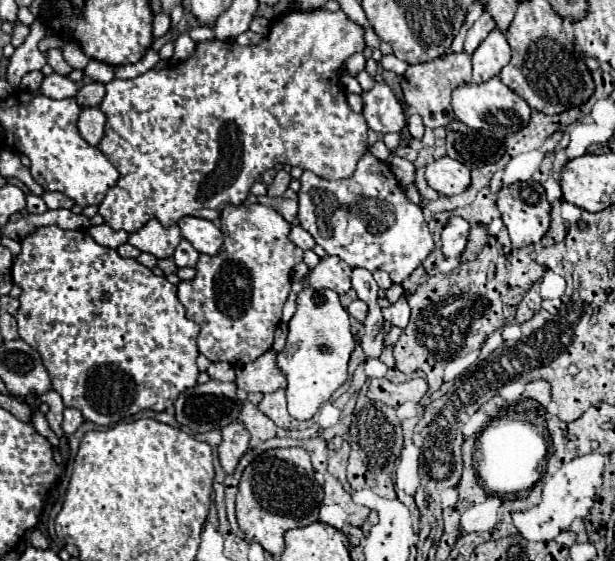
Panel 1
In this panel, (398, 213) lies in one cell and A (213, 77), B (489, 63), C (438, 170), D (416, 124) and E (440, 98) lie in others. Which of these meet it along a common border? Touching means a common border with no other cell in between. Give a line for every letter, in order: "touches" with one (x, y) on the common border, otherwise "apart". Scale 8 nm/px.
A: touches (334, 178)
B: apart
C: apart
D: apart
E: apart

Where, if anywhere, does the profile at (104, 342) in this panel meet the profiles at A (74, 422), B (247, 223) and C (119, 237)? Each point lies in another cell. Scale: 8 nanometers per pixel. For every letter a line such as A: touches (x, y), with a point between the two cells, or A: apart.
A: touches (78, 409)
B: touches (189, 319)
C: touches (100, 244)

